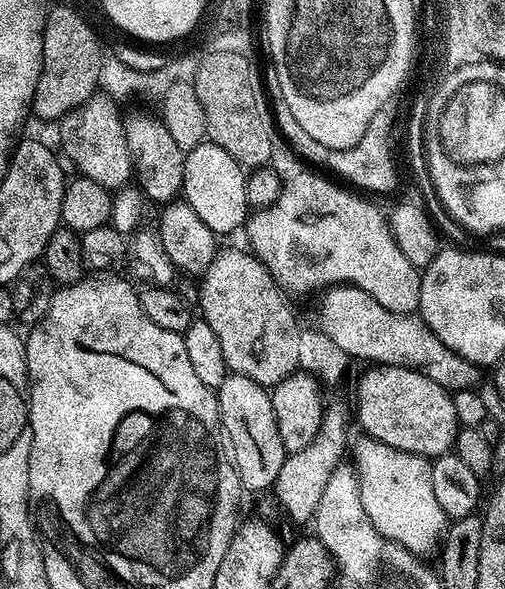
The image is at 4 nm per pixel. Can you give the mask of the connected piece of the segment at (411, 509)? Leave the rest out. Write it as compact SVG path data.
M358 436L358 441L353 445L353 455L358 480L361 483L361 498L367 515L380 533L387 539L407 547L412 553L426 555L438 548L439 538L447 525L447 518L443 507L435 499L435 490L431 484L432 460L428 457L420 457L407 451L399 451L395 447L387 447L385 443L379 443L373 437Z

